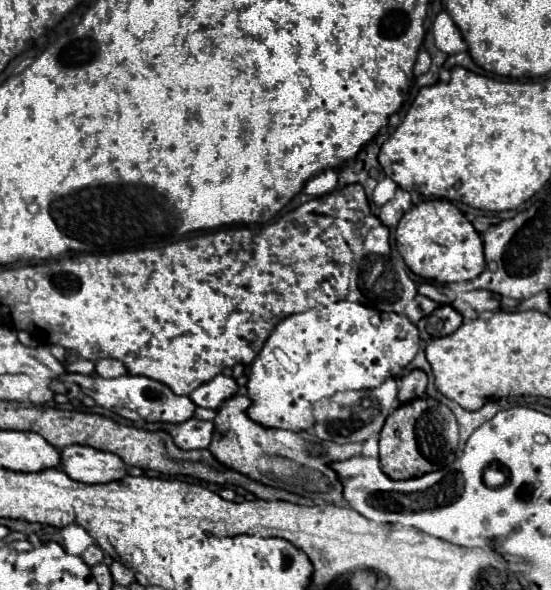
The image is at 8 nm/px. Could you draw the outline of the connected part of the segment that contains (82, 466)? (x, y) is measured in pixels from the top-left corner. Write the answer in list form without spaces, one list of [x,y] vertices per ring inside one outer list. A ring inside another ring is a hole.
[[[65,446],[61,450],[63,472],[85,484],[103,484],[121,480],[127,474],[125,464],[113,452],[101,452],[89,446]]]

